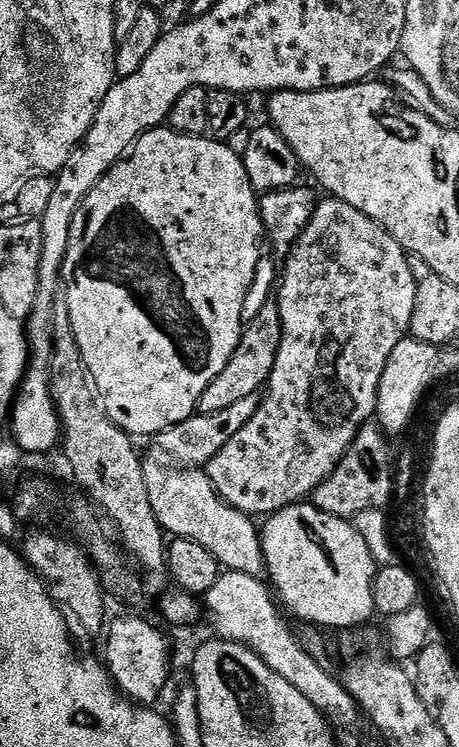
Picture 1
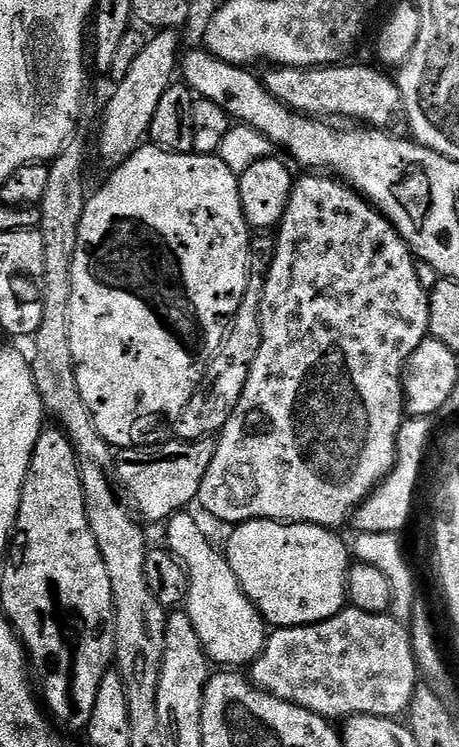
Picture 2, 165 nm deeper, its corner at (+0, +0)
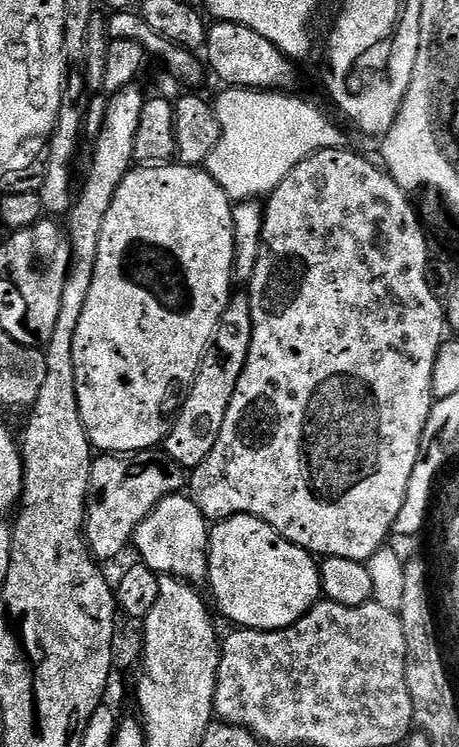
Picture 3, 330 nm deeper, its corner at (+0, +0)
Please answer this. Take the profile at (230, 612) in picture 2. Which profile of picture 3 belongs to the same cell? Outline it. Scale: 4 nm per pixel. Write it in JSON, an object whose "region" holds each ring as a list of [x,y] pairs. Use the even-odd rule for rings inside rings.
{"region":[[[191,495],[167,496],[154,506],[154,510],[136,528],[134,549],[151,572],[176,576],[193,586],[200,586],[208,579],[208,538],[210,521],[193,502]]]}

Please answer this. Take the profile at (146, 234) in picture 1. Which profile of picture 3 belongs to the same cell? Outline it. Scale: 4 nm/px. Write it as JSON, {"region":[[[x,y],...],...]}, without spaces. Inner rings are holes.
{"region":[[[173,162],[163,164],[157,168],[145,168],[143,166],[133,167],[132,171],[126,174],[126,178],[122,178],[122,186],[118,186],[118,194],[114,194],[114,202],[110,202],[110,210],[106,214],[106,222],[102,222],[102,238],[98,238],[98,258],[94,266],[94,280],[90,282],[90,294],[86,294],[86,306],[82,306],[82,316],[78,318],[78,330],[74,330],[74,378],[76,379],[76,389],[78,390],[78,410],[82,418],[82,426],[86,430],[88,440],[92,443],[93,449],[100,454],[123,454],[126,452],[147,452],[155,449],[157,446],[163,445],[168,438],[168,429],[172,427],[172,421],[177,412],[180,411],[180,405],[184,402],[184,397],[188,395],[188,389],[192,387],[198,366],[202,362],[202,358],[206,354],[206,350],[212,345],[214,334],[218,330],[218,322],[222,318],[222,314],[226,310],[229,300],[234,295],[234,218],[232,217],[233,201],[226,194],[226,190],[222,190],[222,186],[218,186],[218,182],[214,182],[214,178],[200,166],[190,164],[182,164]]]}

